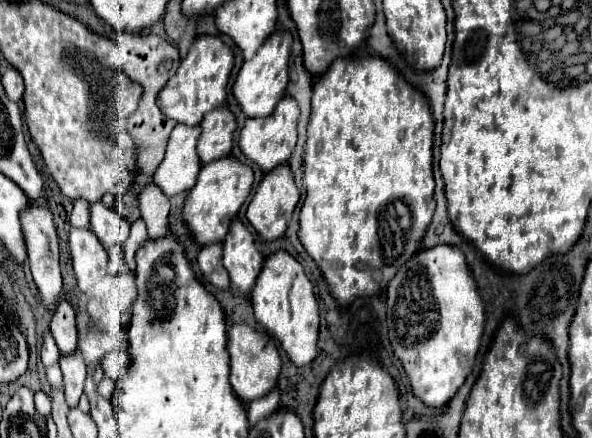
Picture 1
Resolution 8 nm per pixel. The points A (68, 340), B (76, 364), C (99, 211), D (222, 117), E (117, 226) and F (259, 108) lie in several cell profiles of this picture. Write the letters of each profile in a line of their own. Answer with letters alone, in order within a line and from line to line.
A
B
C E
D
F

